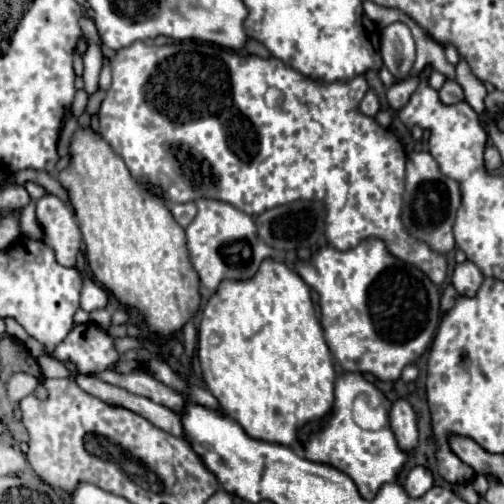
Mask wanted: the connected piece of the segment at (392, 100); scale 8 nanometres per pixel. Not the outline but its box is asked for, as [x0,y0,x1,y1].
[386,73,421,111]

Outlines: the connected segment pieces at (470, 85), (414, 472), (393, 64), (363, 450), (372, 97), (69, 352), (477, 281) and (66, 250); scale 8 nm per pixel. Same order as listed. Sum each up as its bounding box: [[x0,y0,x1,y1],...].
[[456,56,488,114],[404,466,432,498],[382,22,416,78],[304,372,406,500],[358,90,380,116],[52,324,118,374],[452,260,484,296],[36,194,82,268]]

